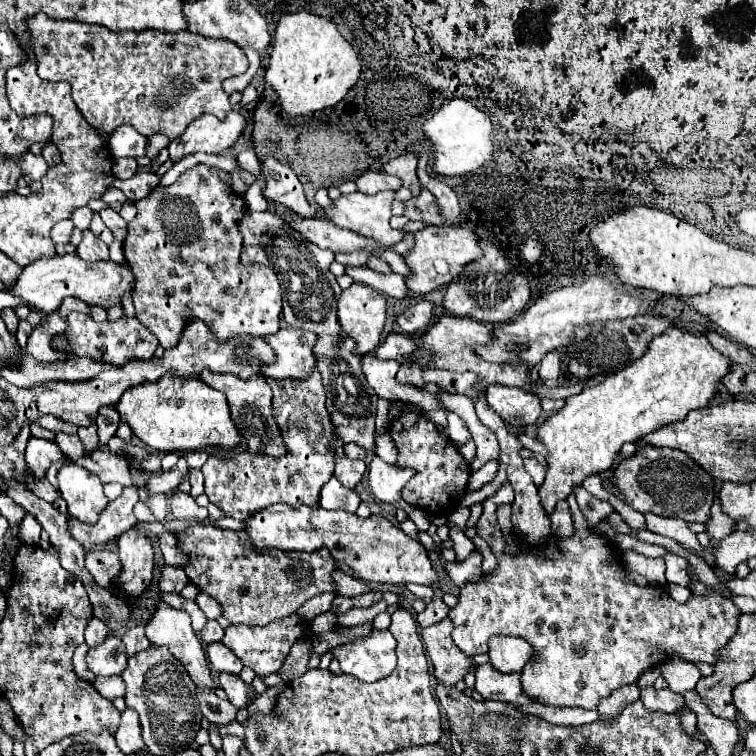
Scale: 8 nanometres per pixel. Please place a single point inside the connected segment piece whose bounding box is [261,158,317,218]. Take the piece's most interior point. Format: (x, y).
(283, 186)

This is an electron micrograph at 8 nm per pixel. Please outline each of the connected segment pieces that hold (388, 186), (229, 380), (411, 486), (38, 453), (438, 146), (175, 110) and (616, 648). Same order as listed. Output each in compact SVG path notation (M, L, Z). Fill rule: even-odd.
M365 172L355 180L357 190L363 194L377 194L381 190L397 190L401 188L401 182L395 176L389 176L385 172Z
M203 370L201 380L215 388L225 392L227 400L229 400L229 408L231 408L231 416L235 418L235 424L239 428L239 434L245 438L247 448L251 452L263 452L267 456L275 456L279 460L279 456L287 456L287 448L283 444L283 436L281 436L281 428L277 426L275 418L273 418L273 410L271 410L271 388L265 382L263 376L251 376L249 380L241 380L237 376L231 374L211 374L209 370Z
M405 404L401 416L397 416L391 422L389 434L399 450L399 458L397 458L395 466L417 470L417 474L401 490L401 498L407 504L419 506L431 514L453 512L459 504L459 498L463 496L463 492L467 488L467 480L469 480L469 472L471 472L469 462L459 454L459 450L449 442L449 438L445 438L441 432L437 432L433 422L429 422L429 418L421 410L413 408L411 404Z
M31 438L27 444L27 452L25 452L25 462L27 466L33 470L37 480L45 478L47 468L61 460L63 452L59 450L59 446L55 442L49 440L41 440L41 438Z
M455 98L443 108L439 108L421 128L425 138L431 144L433 164L431 170L437 176L457 176L457 174L469 174L475 172L479 166L483 166L487 160L491 160L495 146L491 144L491 118L483 110L477 110L473 102Z
M37 14L27 20L27 28L31 30L33 50L39 62L37 74L47 82L69 82L73 102L77 104L85 120L103 134L113 134L115 128L131 124L143 136L153 136L161 132L173 140L187 130L191 120L203 114L213 114L221 120L231 110L229 96L225 94L221 82L231 76L243 74L249 66L247 56L239 46L231 44L229 40L205 38L193 32L107 32L107 28L103 26L53 20L47 14Z
M505 480L493 496L483 500L483 514L477 522L477 536L489 544L499 564L491 574L483 574L477 582L467 582L461 588L457 606L449 610L449 620L455 624L453 640L467 656L485 654L489 638L497 634L523 638L535 646L535 652L525 664L521 676L525 694L545 706L579 706L585 710L595 710L601 698L607 698L615 688L635 684L643 668L661 664L673 654L681 654L695 664L717 662L719 650L725 648L737 630L739 610L731 600L715 592L705 592L691 594L685 604L679 604L669 596L665 588L637 586L627 578L627 570L621 562L617 544L597 532L591 532L585 540L579 536L571 536L567 540L551 536L543 546L519 542L515 550L517 556L511 556L507 554L507 542L497 522L497 508L501 504L511 504L513 496L515 494L511 482Z

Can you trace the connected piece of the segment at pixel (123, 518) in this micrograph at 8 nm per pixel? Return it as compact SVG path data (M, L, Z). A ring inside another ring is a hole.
M125 488L115 502L109 502L97 524L89 526L75 518L69 518L67 530L85 550L107 550L111 540L117 540L123 532L135 526L137 518L133 514L133 506L137 500L137 488Z

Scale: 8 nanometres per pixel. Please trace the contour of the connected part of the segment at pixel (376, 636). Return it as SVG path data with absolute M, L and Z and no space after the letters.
M374 629L371 636L333 648L341 670L363 682L379 680L395 668L395 638L389 630Z

